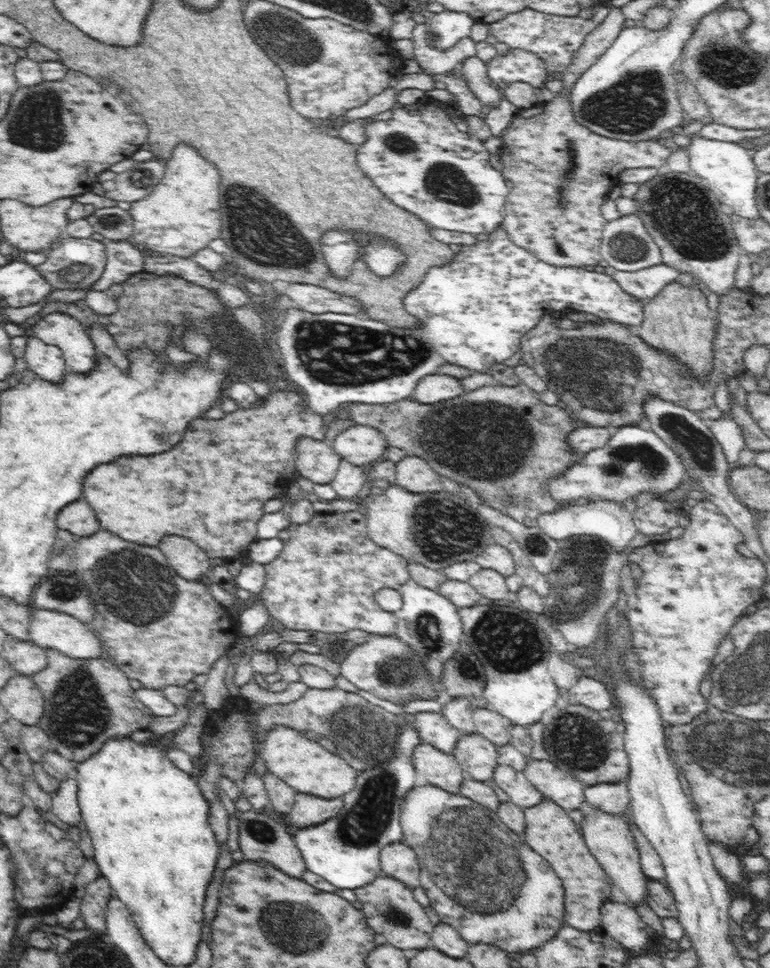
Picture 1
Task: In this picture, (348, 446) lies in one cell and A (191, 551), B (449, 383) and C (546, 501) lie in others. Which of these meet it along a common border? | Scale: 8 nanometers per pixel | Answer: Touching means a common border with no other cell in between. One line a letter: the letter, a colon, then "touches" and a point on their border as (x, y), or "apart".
A: apart
B: apart
C: touches (375, 429)

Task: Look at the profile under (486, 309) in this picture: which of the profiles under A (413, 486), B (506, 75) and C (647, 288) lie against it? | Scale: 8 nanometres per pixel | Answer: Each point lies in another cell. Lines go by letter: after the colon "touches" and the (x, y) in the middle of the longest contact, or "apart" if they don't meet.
A: apart
B: apart
C: touches (625, 291)

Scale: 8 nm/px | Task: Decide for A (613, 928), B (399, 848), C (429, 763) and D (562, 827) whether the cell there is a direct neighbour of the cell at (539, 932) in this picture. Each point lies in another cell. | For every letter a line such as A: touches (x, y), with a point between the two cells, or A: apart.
A: apart
B: touches (418, 860)
C: touches (442, 788)
D: touches (553, 871)

